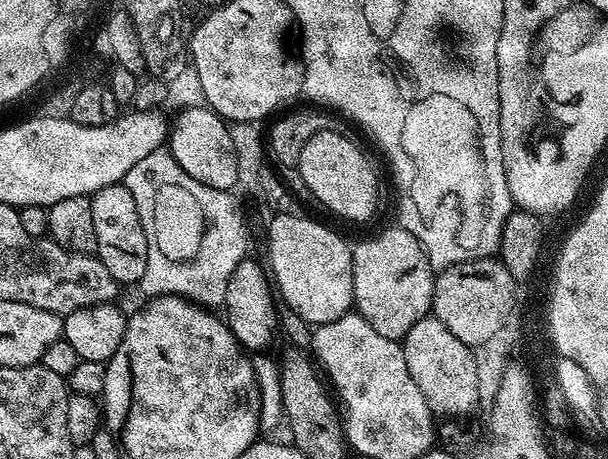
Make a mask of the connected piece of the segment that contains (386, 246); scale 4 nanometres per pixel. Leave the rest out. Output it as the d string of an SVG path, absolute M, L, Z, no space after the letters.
M393 226L385 232L380 232L377 236L372 236L369 240L364 240L360 245L352 248L352 281L354 290L352 298L355 311L378 334L397 342L403 341L404 335L423 316L429 315L432 311L432 282L434 279L434 269L431 262L426 258L424 247L404 228Z

